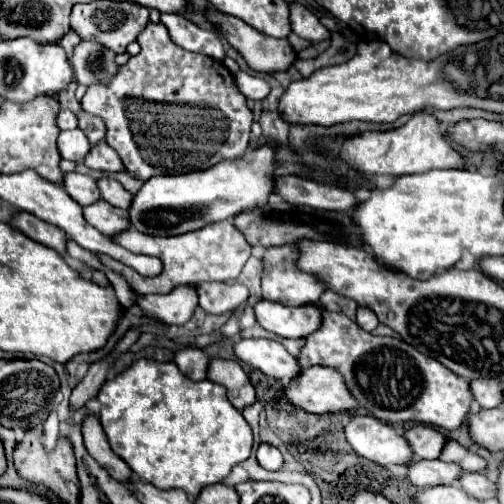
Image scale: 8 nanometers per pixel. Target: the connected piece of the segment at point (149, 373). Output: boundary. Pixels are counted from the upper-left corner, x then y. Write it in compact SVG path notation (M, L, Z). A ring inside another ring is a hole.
M138 360L98 392L100 424L112 450L130 470L160 490L180 488L192 498L204 486L222 482L252 450L252 430L228 402L224 386L210 380L194 382L174 362Z

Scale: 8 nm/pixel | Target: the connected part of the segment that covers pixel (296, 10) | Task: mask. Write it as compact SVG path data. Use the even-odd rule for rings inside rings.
M290 4L290 22L292 32L308 42L322 42L330 38L330 32L320 24L320 20L300 4Z

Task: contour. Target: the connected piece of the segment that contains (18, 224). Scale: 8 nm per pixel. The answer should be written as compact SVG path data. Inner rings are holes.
M20 212L14 216L14 222L12 222L14 228L18 228L20 232L24 232L28 238L56 250L56 252L66 252L66 242L68 242L68 236L64 234L64 230L28 214L28 212Z

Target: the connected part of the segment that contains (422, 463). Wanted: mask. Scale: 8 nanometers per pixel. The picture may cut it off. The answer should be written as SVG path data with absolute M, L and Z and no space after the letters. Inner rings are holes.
M416 460L408 466L408 480L420 488L456 484L460 480L460 474L460 466L442 460Z

